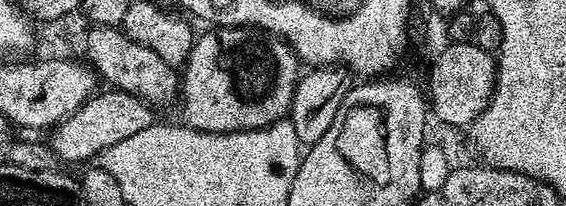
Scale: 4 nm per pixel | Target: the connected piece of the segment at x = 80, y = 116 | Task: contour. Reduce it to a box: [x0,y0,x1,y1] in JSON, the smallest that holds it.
[51,89,155,164]

